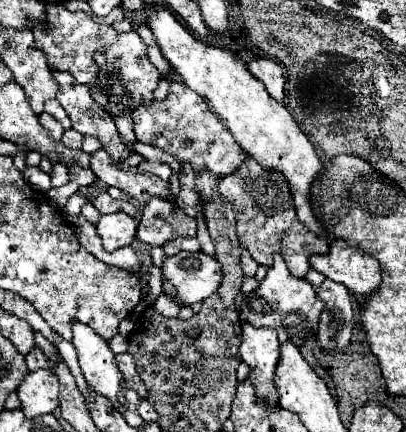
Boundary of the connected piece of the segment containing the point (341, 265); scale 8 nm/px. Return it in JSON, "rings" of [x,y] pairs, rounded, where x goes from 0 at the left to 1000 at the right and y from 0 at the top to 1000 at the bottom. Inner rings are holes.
{"rings":[[[837,553],[813,567],[803,590],[768,590],[764,613],[803,646],[847,655],[887,692],[916,683],[941,650],[931,604]]]}

